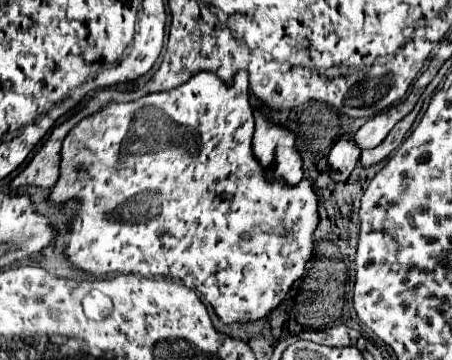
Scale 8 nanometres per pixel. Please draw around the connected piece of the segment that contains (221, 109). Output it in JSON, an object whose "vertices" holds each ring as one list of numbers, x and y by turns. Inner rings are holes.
{"vertices":[[244,70,236,74,232,86,226,86,212,72,198,72,186,84,182,84,178,88,172,88,168,92,148,94,148,96,128,102,128,104,112,104,112,106,108,104,98,114,88,116,82,122,78,122,70,130,66,140,62,142,60,178,50,194,54,204,64,204,66,200,72,200,72,198,80,200,80,204,82,204,82,210,78,212,76,220,72,222,72,230,66,238,68,260,74,266,82,268,84,272,90,272,96,276,118,272,118,274,138,274,144,278,180,280,182,284,188,284,190,288,194,288,204,300,208,300,224,324,250,322,250,320,264,318,270,310,274,310,284,300,284,296,290,290,290,286,294,284,294,280,302,278,306,272,306,262,314,252,312,232,316,230,316,224,318,224,318,198,308,180,302,180,298,186,286,186,282,182,268,182,260,162,256,162,256,156,252,152,252,134,254,134,254,114,252,114,250,96,248,96,248,74],[106,126,108,126,110,134,106,132],[178,146,192,146,192,154]]}

